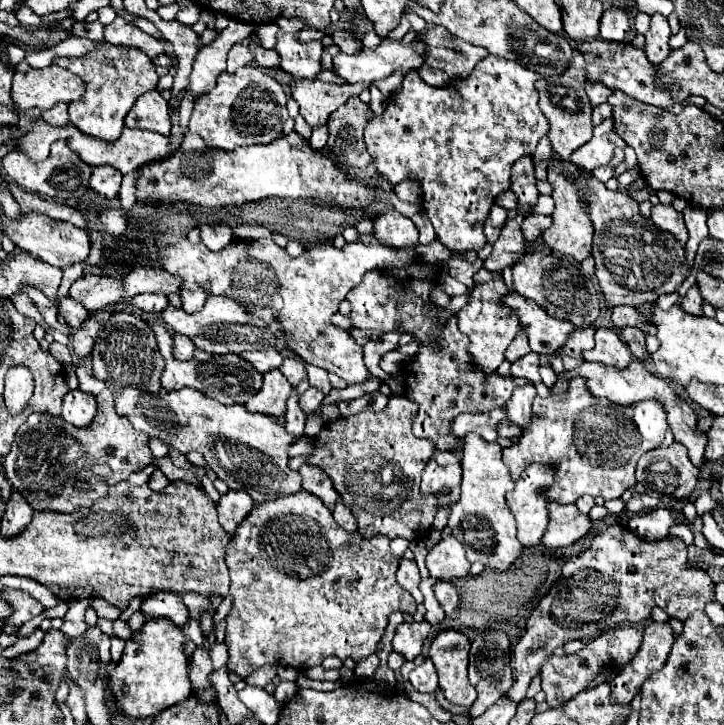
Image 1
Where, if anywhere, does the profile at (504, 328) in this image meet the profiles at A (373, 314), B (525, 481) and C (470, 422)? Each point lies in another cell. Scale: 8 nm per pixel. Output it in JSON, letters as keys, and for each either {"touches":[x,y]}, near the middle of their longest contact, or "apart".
{"A":{"touches":[468,348]},"B":"apart","C":"apart"}

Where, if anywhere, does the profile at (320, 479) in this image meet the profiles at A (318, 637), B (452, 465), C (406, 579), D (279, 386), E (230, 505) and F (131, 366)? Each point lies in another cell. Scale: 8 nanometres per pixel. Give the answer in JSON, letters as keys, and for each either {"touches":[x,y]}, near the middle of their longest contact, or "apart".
{"A":{"touches":[319,498]},"B":"apart","C":"apart","D":"apart","E":"apart","F":{"touches":[300,479]}}

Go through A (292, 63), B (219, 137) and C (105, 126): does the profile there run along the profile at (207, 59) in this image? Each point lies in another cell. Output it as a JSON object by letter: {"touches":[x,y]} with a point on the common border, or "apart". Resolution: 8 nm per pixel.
{"A":"apart","B":{"touches":[212,88]},"C":"apart"}

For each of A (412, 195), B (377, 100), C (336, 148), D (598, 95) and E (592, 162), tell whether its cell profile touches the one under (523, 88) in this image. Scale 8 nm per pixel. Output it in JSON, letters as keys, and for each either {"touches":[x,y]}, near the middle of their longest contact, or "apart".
{"A":{"touches":[420,185]},"B":{"touches":[383,111]},"C":{"touches":[364,140]},"D":"apart","E":"apart"}

